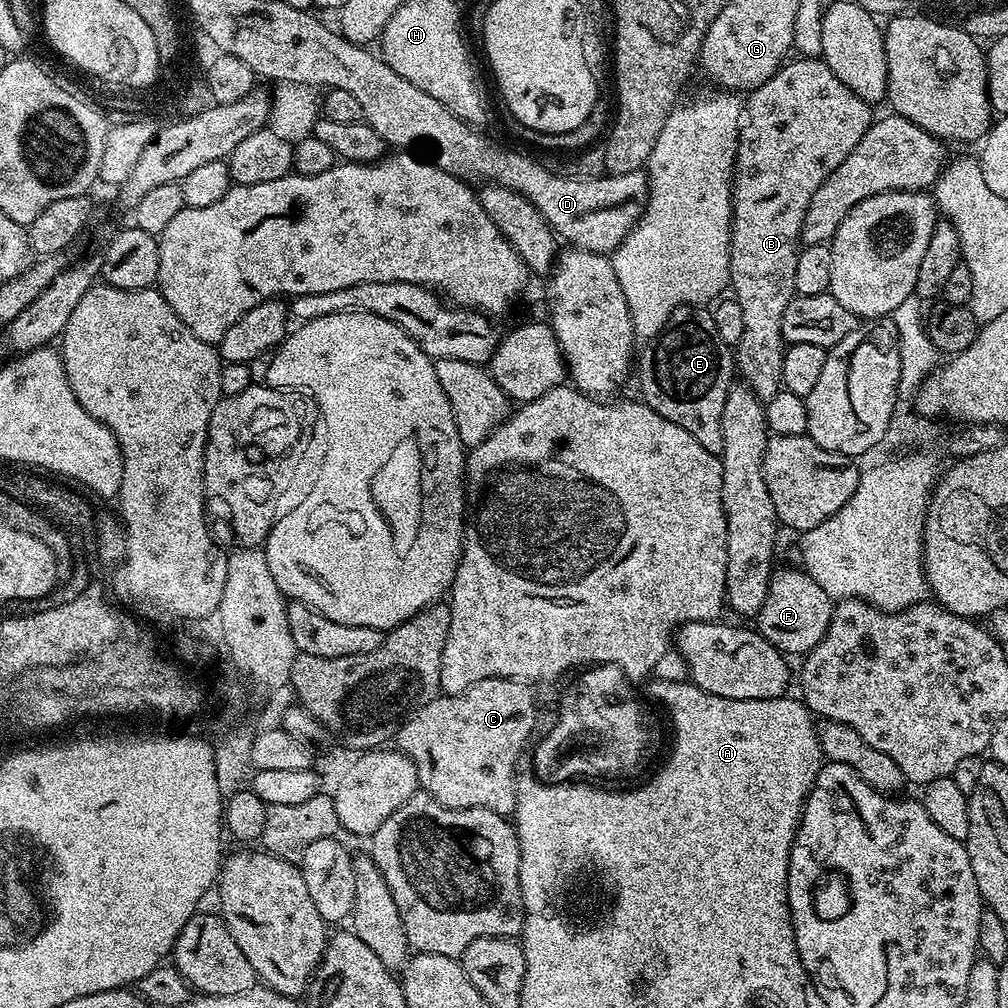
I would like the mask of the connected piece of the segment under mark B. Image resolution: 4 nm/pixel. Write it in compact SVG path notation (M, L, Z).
M792 58L762 86L747 93L740 109L736 167L732 178L732 226L728 250L730 288L742 306L742 342L734 345L734 368L739 379L762 402L782 391L784 335L782 314L796 295L794 270L800 231L806 210L824 179L862 142L862 134L872 125L873 109L850 90L820 58Z

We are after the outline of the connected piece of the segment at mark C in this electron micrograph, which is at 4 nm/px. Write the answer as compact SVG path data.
M499 676L498 678L484 680L481 684L475 684L474 687L466 689L465 692L459 692L453 696L447 694L437 695L435 700L432 700L428 704L423 704L417 712L412 713L401 724L400 731L394 737L394 744L399 751L405 752L414 762L416 773L420 779L420 788L427 795L432 796L439 804L447 808L485 808L486 810L494 810L502 817L511 817L516 810L516 782L518 779L516 759L519 758L520 751L524 748L524 743L528 739L530 739L529 741L533 739L532 731L536 728L536 700L532 697L532 692L528 688L531 687L525 681L507 680Z

